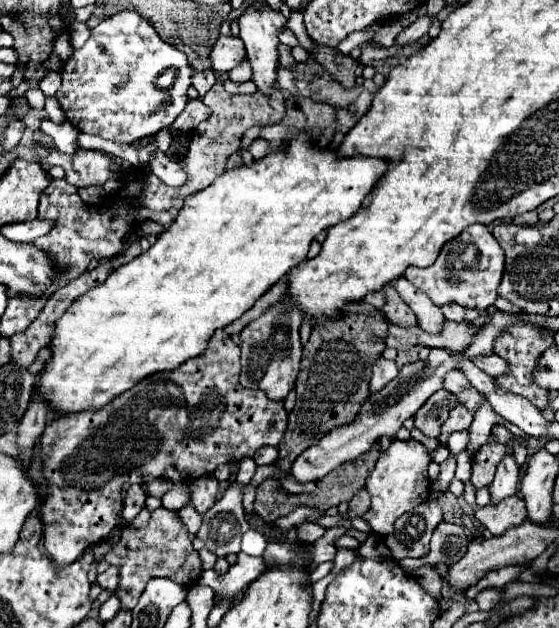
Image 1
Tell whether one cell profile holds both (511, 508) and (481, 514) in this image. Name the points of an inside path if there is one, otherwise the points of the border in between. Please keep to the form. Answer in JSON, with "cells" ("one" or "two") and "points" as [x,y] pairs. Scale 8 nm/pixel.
{"cells":"one","points":[[496,512]]}

